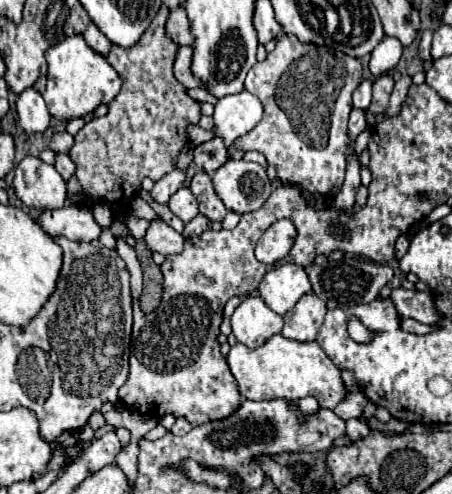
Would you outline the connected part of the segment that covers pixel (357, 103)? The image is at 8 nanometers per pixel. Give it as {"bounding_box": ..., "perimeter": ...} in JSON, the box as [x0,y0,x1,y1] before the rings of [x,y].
{"bounding_box":[352,80,372,110],"perimeter":[[[364,80],[364,82],[356,88],[352,100],[354,100],[354,108],[366,110],[366,108],[370,106],[370,102],[372,102],[372,82],[370,82],[370,80]]]}

